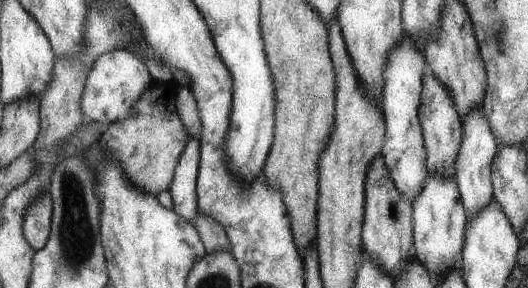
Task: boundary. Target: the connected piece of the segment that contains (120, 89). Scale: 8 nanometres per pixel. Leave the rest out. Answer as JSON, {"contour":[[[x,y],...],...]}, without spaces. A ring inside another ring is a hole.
{"contour":[[[124,49],[107,51],[96,58],[81,95],[81,113],[84,119],[109,124],[129,116],[141,95],[152,85],[155,79],[148,71],[145,61],[134,52]]]}

